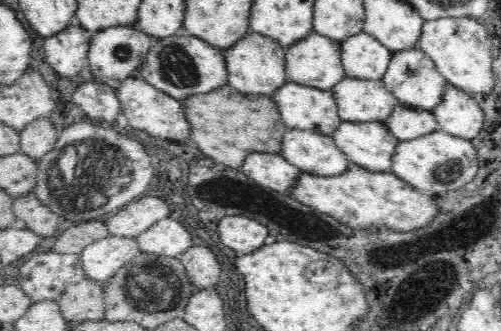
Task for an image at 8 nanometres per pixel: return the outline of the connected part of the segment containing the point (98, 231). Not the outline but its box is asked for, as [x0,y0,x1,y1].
[52,222,109,254]

